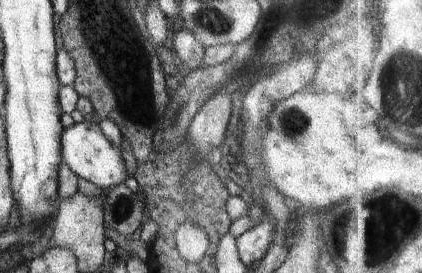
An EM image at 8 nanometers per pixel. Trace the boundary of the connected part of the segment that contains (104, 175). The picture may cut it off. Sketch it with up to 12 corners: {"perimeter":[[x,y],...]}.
{"perimeter":[[85,120],[63,128],[61,160],[105,191],[129,177],[121,147]]}

